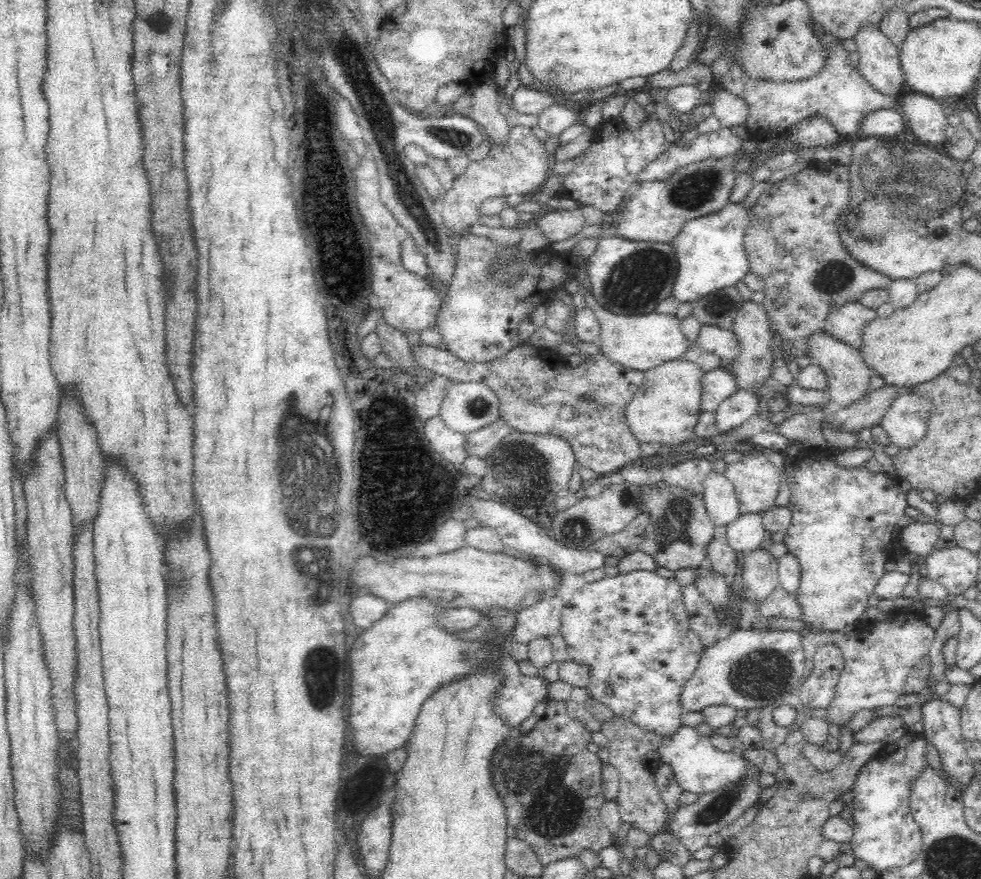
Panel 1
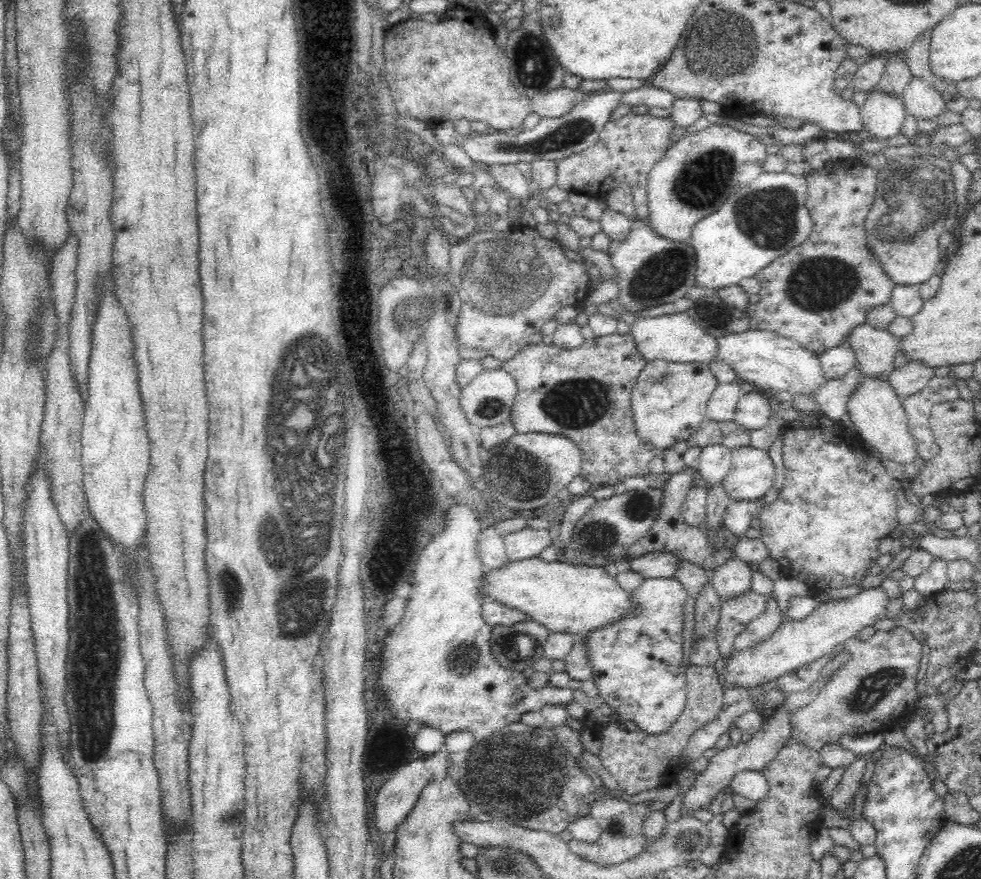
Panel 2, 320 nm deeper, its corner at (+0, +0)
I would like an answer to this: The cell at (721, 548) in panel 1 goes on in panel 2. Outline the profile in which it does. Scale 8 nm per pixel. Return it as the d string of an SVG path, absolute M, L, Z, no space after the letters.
M732 558L712 572L710 583L721 602L730 602L752 591L752 575L753 572L747 564Z

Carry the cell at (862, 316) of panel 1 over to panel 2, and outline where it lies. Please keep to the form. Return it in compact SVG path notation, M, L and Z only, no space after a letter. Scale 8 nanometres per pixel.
M867 322L858 325L850 331L846 346L850 347L856 354L855 368L866 377L888 380L889 374L896 368L894 360L898 352L898 342L897 338L888 330L874 328Z

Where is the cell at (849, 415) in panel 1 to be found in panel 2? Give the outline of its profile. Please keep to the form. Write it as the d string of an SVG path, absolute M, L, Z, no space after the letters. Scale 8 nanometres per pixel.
M908 360L896 367L888 376L888 381L896 394L903 401L908 396L920 392L928 381L935 376L935 369L918 361Z

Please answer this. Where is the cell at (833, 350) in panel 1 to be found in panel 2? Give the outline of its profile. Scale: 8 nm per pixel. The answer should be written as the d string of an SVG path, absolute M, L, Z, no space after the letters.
M865 377L852 393L847 402L847 412L850 414L854 427L860 436L886 459L893 460L905 466L908 463L918 463L918 445L908 428L907 414L903 401L896 394L888 380L876 380Z

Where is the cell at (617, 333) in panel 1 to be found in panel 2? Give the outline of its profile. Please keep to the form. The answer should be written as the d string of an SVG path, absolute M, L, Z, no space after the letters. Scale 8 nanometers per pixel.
M674 312L662 316L639 316L630 326L630 331L637 342L638 350L648 361L666 360L667 362L710 364L718 357L718 341L698 326L686 312Z

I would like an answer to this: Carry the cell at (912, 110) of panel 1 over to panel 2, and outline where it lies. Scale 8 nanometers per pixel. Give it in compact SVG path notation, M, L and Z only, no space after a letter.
M913 76L902 94L906 113L924 119L939 116L945 110L943 96L922 78Z

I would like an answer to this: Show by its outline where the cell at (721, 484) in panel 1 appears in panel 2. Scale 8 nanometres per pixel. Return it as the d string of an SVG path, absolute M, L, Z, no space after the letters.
M708 444L700 447L699 466L696 471L701 474L705 485L723 482L725 474L731 467L731 449L723 444Z

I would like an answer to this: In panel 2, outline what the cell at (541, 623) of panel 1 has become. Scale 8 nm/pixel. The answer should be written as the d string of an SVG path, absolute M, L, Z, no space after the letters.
M531 619L511 626L495 625L490 634L490 653L500 667L522 673L526 666L532 666L534 660L544 657L543 646L550 633L542 624Z

